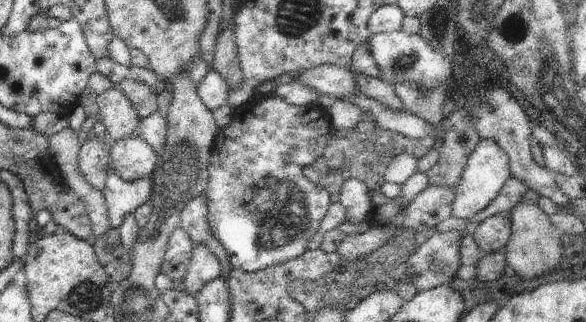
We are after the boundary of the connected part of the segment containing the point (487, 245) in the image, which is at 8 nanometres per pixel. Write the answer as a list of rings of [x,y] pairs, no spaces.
[[[495,214],[470,230],[481,251],[485,255],[492,254],[506,246],[512,232],[512,221]]]

